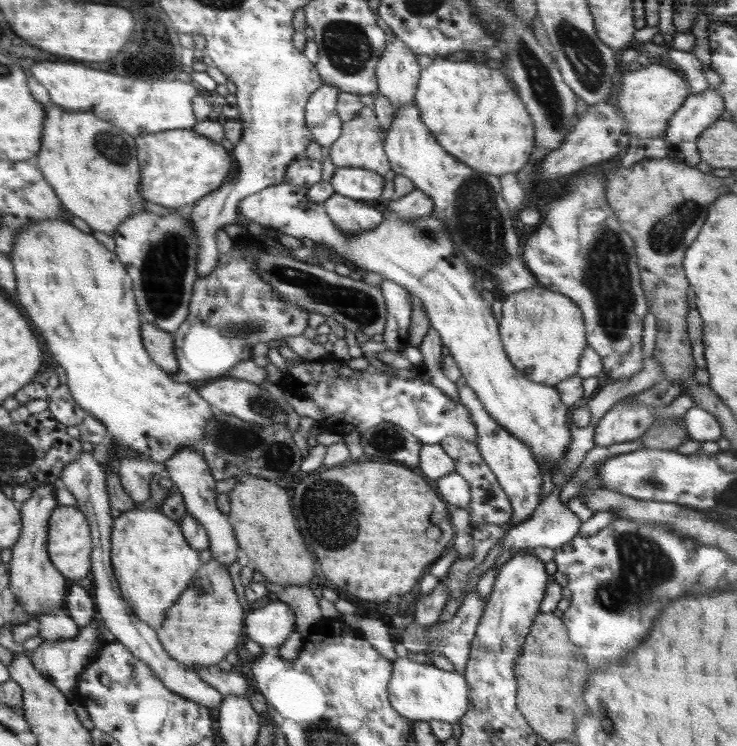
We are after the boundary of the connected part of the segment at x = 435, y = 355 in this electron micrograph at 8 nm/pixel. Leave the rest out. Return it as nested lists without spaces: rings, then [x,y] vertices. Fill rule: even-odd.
[[[430,327],[427,334],[424,336],[422,343],[418,347],[422,353],[424,360],[422,362],[422,368],[425,369],[430,375],[430,382],[435,384],[437,387],[440,387],[440,390],[443,390],[453,399],[458,399],[458,387],[455,382],[450,382],[450,379],[444,376],[442,372],[442,347],[443,342],[441,341],[441,336],[438,334],[438,331]]]

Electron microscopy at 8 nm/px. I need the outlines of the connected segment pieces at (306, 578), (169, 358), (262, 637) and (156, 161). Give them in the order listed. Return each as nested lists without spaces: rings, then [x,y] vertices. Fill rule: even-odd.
[[[244,474],[234,478],[237,478],[237,482],[234,489],[228,493],[230,513],[227,518],[235,530],[239,548],[246,552],[254,570],[263,574],[265,582],[272,584],[273,587],[277,585],[310,585],[310,580],[314,576],[314,568],[312,568],[314,558],[304,546],[306,540],[302,540],[302,536],[300,536],[301,531],[295,523],[294,508],[290,508],[288,492],[284,488],[272,484],[272,481],[252,474]]]
[[[142,322],[143,344],[151,358],[168,373],[179,372],[179,360],[174,352],[174,334],[152,323]]]
[[[270,601],[249,612],[247,635],[262,647],[280,647],[294,630],[294,612],[282,601]]]
[[[174,129],[135,138],[138,148],[142,180],[140,191],[143,198],[170,209],[188,209],[196,201],[220,188],[230,174],[232,162],[228,152],[212,144],[204,135],[192,129]]]

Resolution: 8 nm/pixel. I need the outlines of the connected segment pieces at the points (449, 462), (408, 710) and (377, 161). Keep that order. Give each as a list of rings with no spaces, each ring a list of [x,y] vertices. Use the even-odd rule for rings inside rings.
[[[423,444],[422,452],[419,454],[419,466],[421,474],[425,478],[436,481],[444,478],[455,471],[455,460],[440,445]]]
[[[398,657],[395,660],[395,672],[392,673],[390,682],[390,701],[404,718],[458,723],[470,704],[468,692],[470,689],[466,677],[455,670],[445,671],[432,664],[414,662],[407,657]]]
[[[364,106],[356,117],[342,123],[341,136],[330,146],[329,158],[337,168],[362,167],[382,176],[390,170],[391,161],[387,157],[384,145],[384,132],[382,132],[375,110]]]

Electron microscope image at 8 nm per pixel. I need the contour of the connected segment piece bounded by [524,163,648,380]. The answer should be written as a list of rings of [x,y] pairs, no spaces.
[[[600,163],[582,168],[582,171],[578,171],[578,175],[568,183],[568,187],[564,188],[564,192],[562,192],[562,194],[556,194],[556,196],[548,202],[548,208],[550,208],[550,210],[548,210],[546,218],[541,220],[538,224],[538,230],[528,235],[525,241],[524,258],[528,258],[526,264],[530,268],[531,274],[535,275],[536,278],[540,278],[540,287],[567,295],[568,298],[578,304],[580,310],[583,312],[584,321],[586,322],[587,346],[594,349],[603,359],[603,369],[606,371],[606,376],[609,378],[608,380],[628,379],[636,376],[636,373],[640,373],[640,369],[642,369],[642,326],[644,326],[644,316],[646,316],[648,310],[646,310],[644,294],[642,294],[642,290],[640,290],[640,278],[638,278],[639,257],[635,247],[635,241],[631,235],[623,229],[622,223],[616,218],[615,211],[612,210],[610,203],[607,201],[607,186],[604,186],[604,176],[596,176],[596,174],[600,174],[600,172],[602,172]]]

